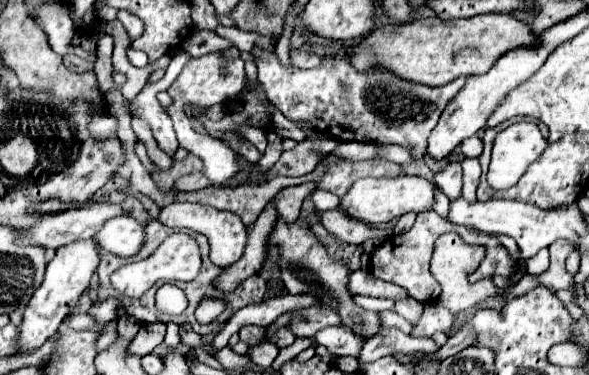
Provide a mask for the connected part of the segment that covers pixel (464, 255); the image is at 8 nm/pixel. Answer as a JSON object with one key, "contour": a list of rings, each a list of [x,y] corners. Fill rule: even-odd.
{"contour":[[[445,233],[445,235],[441,235],[437,239],[435,249],[433,249],[430,268],[435,279],[441,285],[441,289],[443,289],[443,293],[439,297],[439,303],[445,305],[451,313],[459,313],[463,309],[469,309],[469,307],[473,307],[473,305],[477,305],[477,303],[487,299],[489,295],[497,293],[498,288],[491,281],[469,283],[469,279],[467,279],[465,263],[469,263],[469,271],[473,273],[479,267],[479,263],[483,261],[483,257],[485,257],[485,247],[467,243],[457,233]]]}

